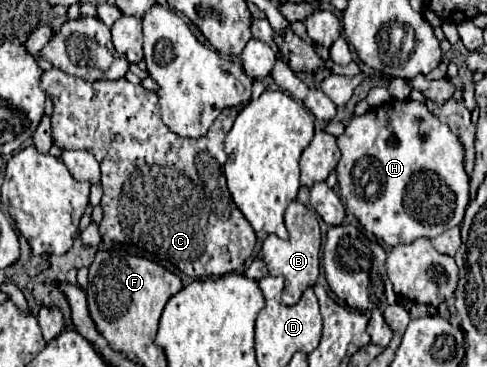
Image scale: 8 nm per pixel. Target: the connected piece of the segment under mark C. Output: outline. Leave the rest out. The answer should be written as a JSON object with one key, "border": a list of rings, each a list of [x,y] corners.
{"border":[[[51,68],[43,72],[39,84],[53,100],[53,144],[61,150],[87,150],[101,164],[103,222],[99,224],[99,234],[103,242],[135,246],[143,252],[153,254],[159,260],[173,264],[179,272],[195,280],[223,276],[243,266],[243,262],[251,256],[255,248],[255,232],[247,218],[241,214],[241,210],[235,206],[223,174],[223,166],[227,162],[223,140],[237,118],[237,108],[225,108],[205,136],[181,138],[163,124],[159,96],[153,90],[131,84],[125,78],[87,82],[83,78],[75,78],[57,68]]]}

